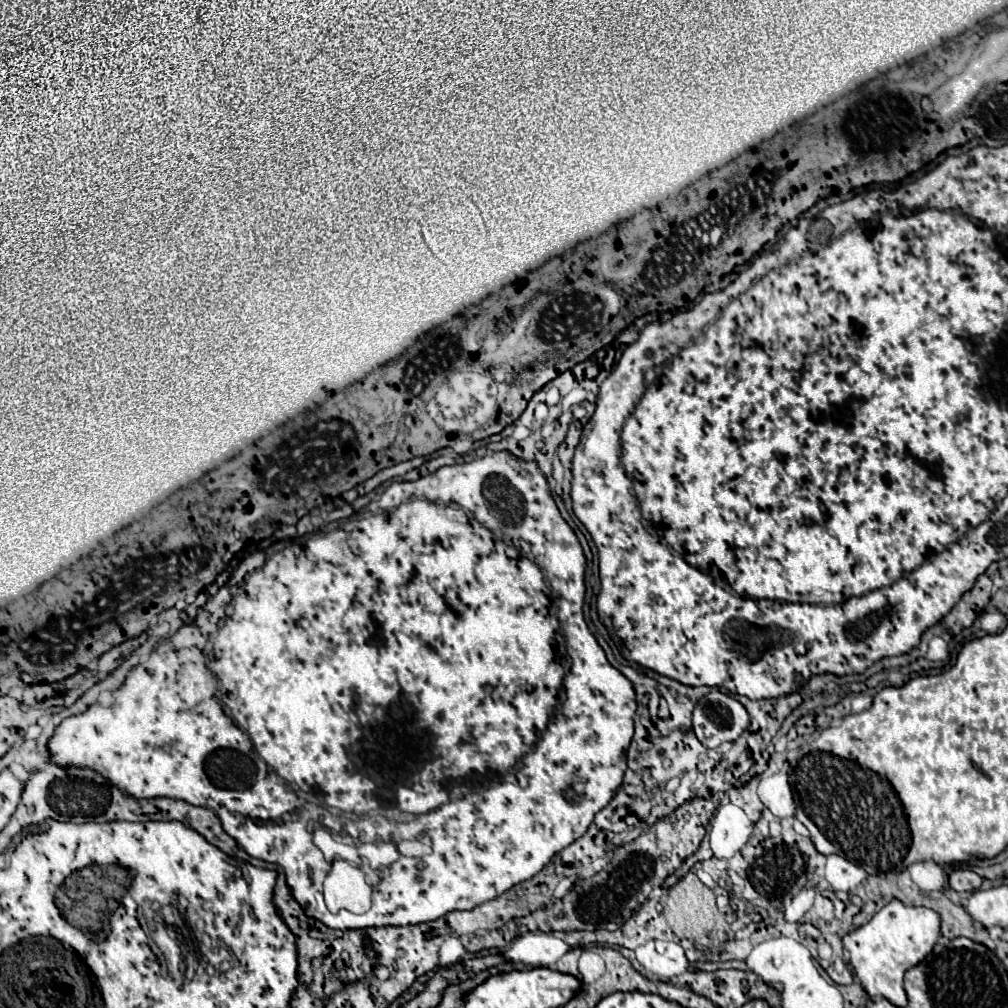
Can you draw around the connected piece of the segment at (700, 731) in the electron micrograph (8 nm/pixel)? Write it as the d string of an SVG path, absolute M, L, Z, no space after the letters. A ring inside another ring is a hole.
M712 690L696 702L692 726L696 738L708 748L716 748L724 740L736 740L748 724L746 708L720 690Z

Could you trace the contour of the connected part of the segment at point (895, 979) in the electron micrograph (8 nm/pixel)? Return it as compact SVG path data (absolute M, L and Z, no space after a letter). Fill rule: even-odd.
M892 900L870 922L848 932L842 942L850 954L854 974L862 982L866 994L870 998L882 996L894 1006L904 1006L908 1002L902 988L904 972L924 960L924 956L934 948L938 936L940 916L934 910L922 906L904 906L900 900Z

